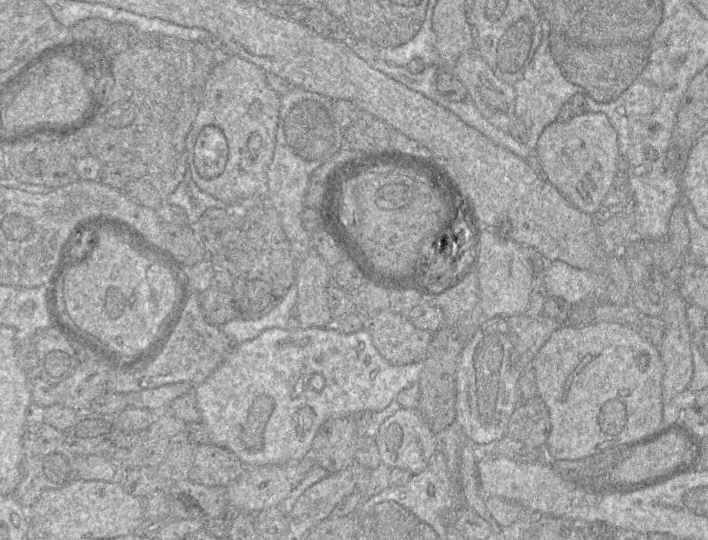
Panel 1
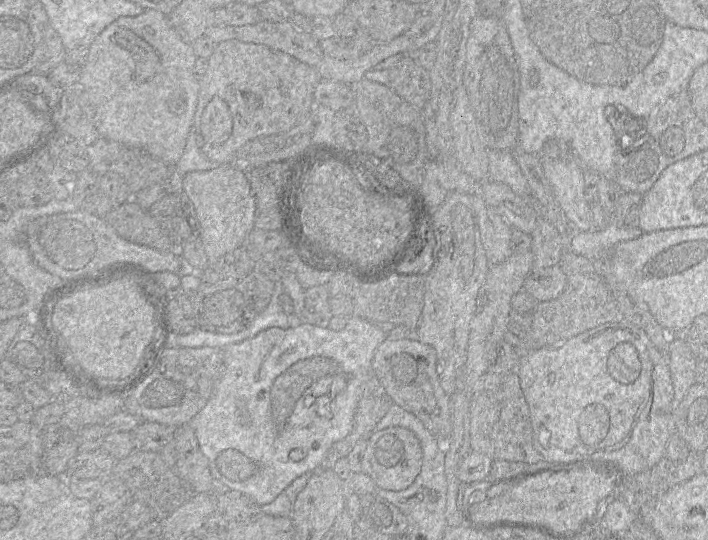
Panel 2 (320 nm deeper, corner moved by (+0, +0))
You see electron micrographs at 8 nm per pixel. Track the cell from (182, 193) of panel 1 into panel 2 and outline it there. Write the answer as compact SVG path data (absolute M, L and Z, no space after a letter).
M194 122L187 137L184 152L172 169L169 183L173 193L183 192L183 179L193 171L206 171L218 167L219 164L209 160L196 143Z

